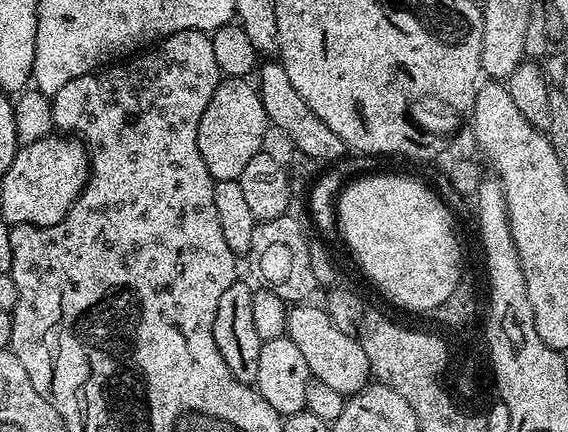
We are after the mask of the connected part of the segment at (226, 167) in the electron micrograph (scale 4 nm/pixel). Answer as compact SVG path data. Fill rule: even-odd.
M225 77L218 85L203 119L199 119L199 155L207 163L207 171L214 182L236 181L243 175L243 167L256 153L262 152L265 132L270 132L269 116L261 102L256 84L243 77Z

